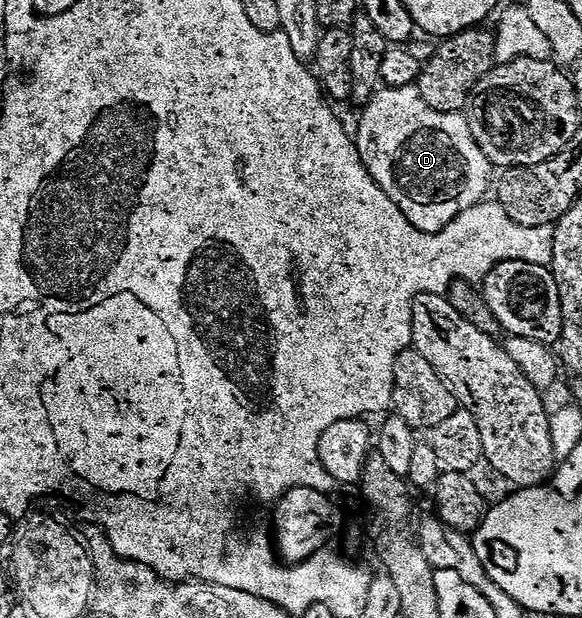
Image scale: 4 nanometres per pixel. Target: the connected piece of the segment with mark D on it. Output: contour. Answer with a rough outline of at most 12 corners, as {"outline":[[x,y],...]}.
{"outline":[[381,87],[354,143],[386,198],[441,232],[494,168],[467,115]]}

